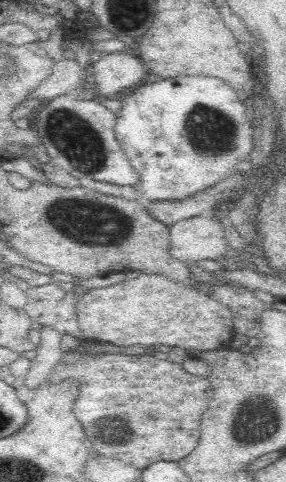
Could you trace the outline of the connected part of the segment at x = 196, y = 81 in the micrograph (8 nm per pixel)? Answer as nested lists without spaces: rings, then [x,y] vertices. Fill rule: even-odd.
[[[174,76],[174,78],[164,78],[164,80],[158,80],[156,82],[144,82],[140,84],[134,90],[126,94],[121,94],[117,99],[120,101],[122,108],[118,112],[118,118],[116,118],[116,126],[114,126],[114,134],[122,152],[125,154],[126,160],[132,165],[132,168],[137,174],[137,183],[132,185],[132,188],[136,190],[141,202],[180,202],[180,200],[188,200],[190,196],[194,196],[196,192],[202,192],[206,188],[212,188],[216,186],[222,180],[228,178],[236,167],[245,168],[248,156],[254,148],[254,131],[252,130],[252,121],[246,116],[246,110],[242,106],[243,102],[238,97],[236,90],[234,90],[231,84],[228,84],[224,80],[213,76]]]

